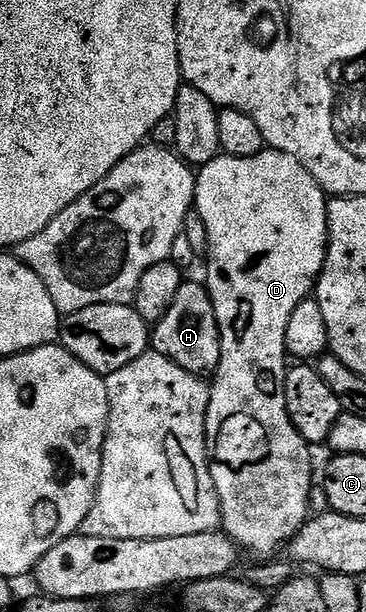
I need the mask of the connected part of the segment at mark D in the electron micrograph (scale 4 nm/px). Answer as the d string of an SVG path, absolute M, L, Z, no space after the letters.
M265 149L260 155L253 157L233 157L220 154L213 161L202 164L198 168L195 180L194 210L199 212L201 221L205 221L205 233L209 233L209 245L205 262L207 262L207 279L205 286L213 301L213 309L219 326L221 337L221 361L215 370L213 382L210 384L211 400L207 410L207 454L211 462L211 476L215 492L219 498L219 514L222 530L226 531L244 552L252 551L261 557L274 556L275 550L286 548L292 537L303 528L309 518L311 507L311 451L312 448L297 433L293 421L289 417L289 409L285 401L285 381L289 370L289 356L285 345L285 328L289 326L289 313L301 305L314 292L315 284L319 282L319 274L323 272L327 256L327 205L329 199L317 181L293 157L280 151Z

